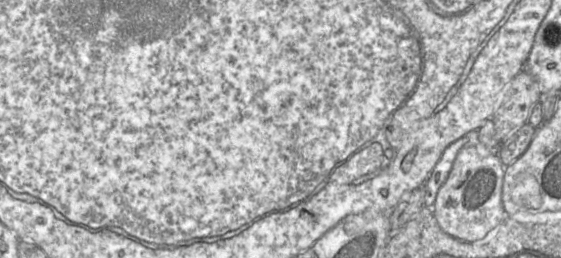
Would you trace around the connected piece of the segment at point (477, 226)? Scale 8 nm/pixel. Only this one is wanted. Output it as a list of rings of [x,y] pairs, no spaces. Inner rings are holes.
[[[469,143],[458,153],[451,172],[438,190],[432,207],[440,228],[448,235],[465,241],[484,239],[506,217],[502,205],[505,166],[496,152],[484,151],[477,143]]]

